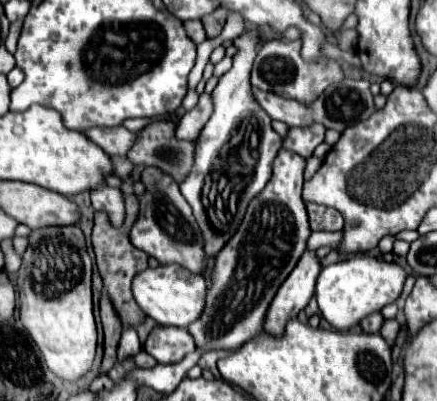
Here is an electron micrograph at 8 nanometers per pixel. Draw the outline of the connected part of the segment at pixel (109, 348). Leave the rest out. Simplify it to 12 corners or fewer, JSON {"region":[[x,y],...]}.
{"region":[[106,293],[100,301],[104,357],[100,375],[116,363],[122,323]]}

